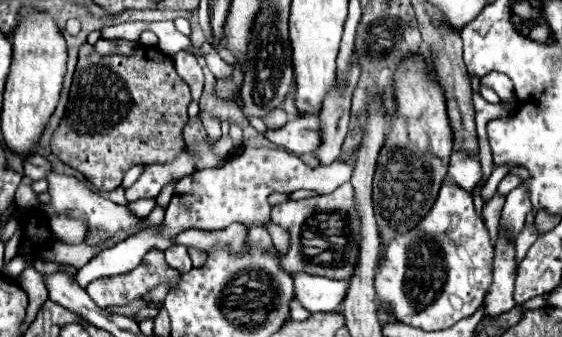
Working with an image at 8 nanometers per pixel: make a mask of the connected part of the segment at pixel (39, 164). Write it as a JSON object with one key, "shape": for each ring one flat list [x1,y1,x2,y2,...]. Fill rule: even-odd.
{"shape":[[28,155,26,159,24,159,24,175,28,175,30,179,46,179,46,175,48,175,48,171,50,171,50,163,42,157,42,155]]}

